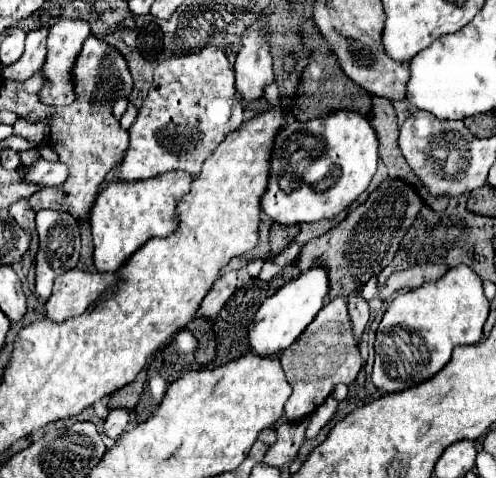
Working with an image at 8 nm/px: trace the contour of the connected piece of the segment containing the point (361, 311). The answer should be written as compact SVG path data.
M359 291L349 297L349 315L351 315L351 327L355 335L355 343L361 343L361 335L365 331L365 325L369 321L369 305L367 301L359 299Z

